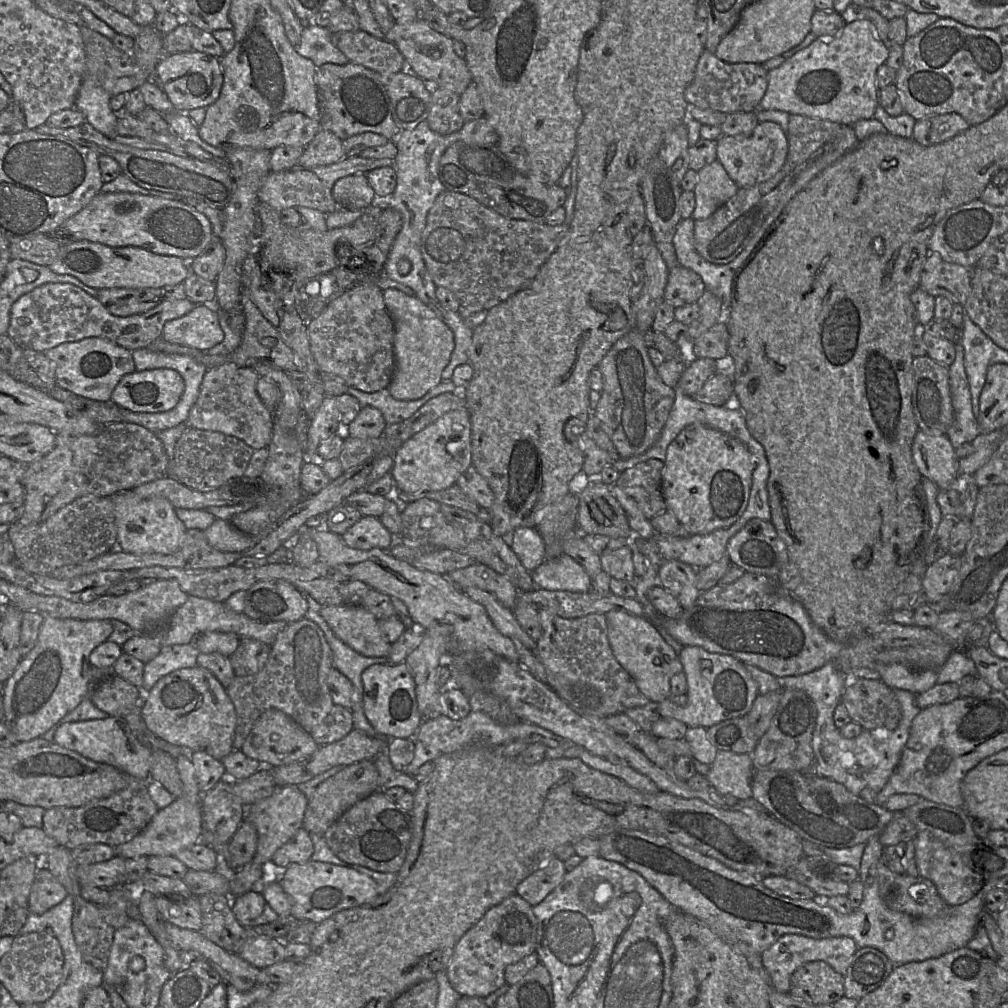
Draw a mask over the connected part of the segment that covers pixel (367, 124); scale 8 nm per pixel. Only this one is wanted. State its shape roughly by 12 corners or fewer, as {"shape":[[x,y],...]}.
{"shape":[[317,67],[321,129],[340,140],[401,130],[377,72]]}

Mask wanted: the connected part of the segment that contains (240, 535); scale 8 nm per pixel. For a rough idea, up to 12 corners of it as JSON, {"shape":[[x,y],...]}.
{"shape":[[222,519],[204,535],[211,547],[245,552],[255,540]]}

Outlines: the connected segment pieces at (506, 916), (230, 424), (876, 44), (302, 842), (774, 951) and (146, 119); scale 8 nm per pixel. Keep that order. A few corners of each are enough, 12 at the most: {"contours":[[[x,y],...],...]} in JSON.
{"contours":[[[517,894],[457,942],[445,973],[486,998],[536,952],[538,920]],[[208,368],[186,423],[254,450],[274,412],[252,368]],[[848,22],[768,71],[756,110],[851,126],[889,48]],[[303,827],[273,855],[283,870],[312,860],[314,845]],[[786,934],[761,954],[771,987],[788,993],[800,965],[824,961],[844,976],[850,937]],[[146,107],[136,116],[115,111],[115,141],[216,165],[232,177],[227,158],[215,157],[170,130]]]}

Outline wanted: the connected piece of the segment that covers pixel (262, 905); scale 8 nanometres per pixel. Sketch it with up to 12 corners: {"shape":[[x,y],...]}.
{"shape":[[260,891],[231,898],[244,927],[269,924],[278,915]]}

